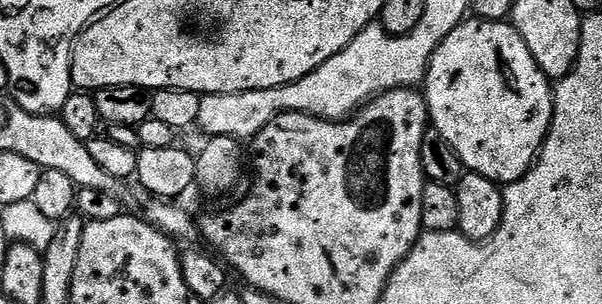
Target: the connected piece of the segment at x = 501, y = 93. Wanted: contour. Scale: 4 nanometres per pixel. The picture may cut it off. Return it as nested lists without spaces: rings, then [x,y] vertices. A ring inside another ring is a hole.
[[[468,17],[441,41],[427,66],[425,98],[429,123],[453,145],[457,157],[470,174],[506,185],[525,177],[547,140],[555,108],[552,80],[547,78],[518,29],[507,21]]]

